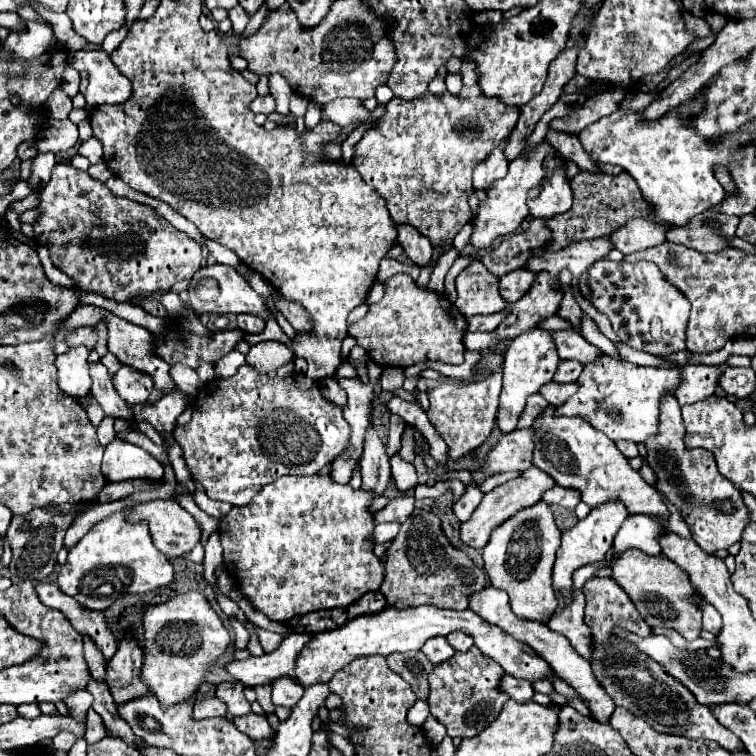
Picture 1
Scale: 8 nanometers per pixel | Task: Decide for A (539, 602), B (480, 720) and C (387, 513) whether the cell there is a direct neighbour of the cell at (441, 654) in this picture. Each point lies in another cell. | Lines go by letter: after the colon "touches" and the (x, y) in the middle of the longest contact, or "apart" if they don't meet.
A: apart
B: touches (446, 660)
C: apart

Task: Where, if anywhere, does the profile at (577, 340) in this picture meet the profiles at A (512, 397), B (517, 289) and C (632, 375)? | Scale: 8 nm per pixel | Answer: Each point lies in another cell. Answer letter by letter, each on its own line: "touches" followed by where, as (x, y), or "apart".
A: touches (554, 346)
B: apart
C: touches (592, 359)

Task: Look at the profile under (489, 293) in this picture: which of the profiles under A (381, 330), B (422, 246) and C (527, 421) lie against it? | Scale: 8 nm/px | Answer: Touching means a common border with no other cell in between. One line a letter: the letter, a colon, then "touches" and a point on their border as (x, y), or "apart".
A: touches (459, 310)
B: apart
C: apart

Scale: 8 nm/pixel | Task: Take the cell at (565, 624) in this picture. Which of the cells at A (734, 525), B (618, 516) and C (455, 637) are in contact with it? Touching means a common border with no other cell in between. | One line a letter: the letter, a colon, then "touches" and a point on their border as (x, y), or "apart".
A: apart
B: touches (563, 597)
C: apart

